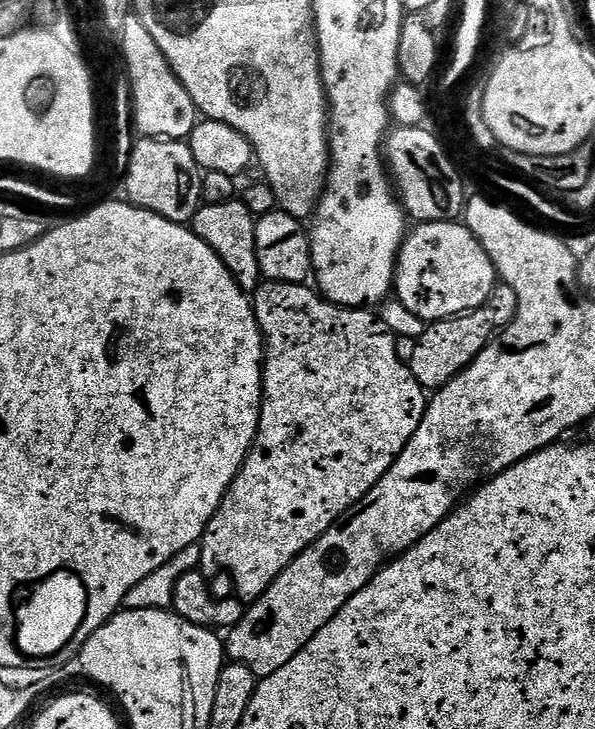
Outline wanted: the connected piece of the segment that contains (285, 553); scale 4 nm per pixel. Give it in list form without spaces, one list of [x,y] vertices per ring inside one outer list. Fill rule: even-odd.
[[[282,282],[261,283],[254,293],[252,309],[256,312],[256,321],[264,335],[264,400],[260,403],[258,430],[240,473],[228,487],[227,494],[222,498],[214,518],[210,518],[199,543],[199,571],[209,578],[215,578],[219,572],[228,572],[233,586],[236,587],[235,595],[245,602],[258,599],[276,581],[278,574],[282,574],[282,570],[286,570],[286,566],[290,566],[290,562],[298,558],[298,554],[305,552],[342,513],[353,508],[384,477],[386,470],[390,470],[392,463],[402,454],[410,438],[414,438],[414,430],[418,430],[426,407],[426,390],[416,381],[402,356],[400,360],[396,353],[397,337],[393,336],[375,311],[332,304],[307,283]]]

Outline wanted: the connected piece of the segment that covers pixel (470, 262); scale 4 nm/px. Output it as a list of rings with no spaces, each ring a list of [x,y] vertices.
[[[426,220],[417,223],[405,235],[396,258],[395,299],[406,306],[410,314],[418,314],[418,318],[426,322],[448,320],[481,308],[497,283],[498,273],[482,242],[463,222]]]

